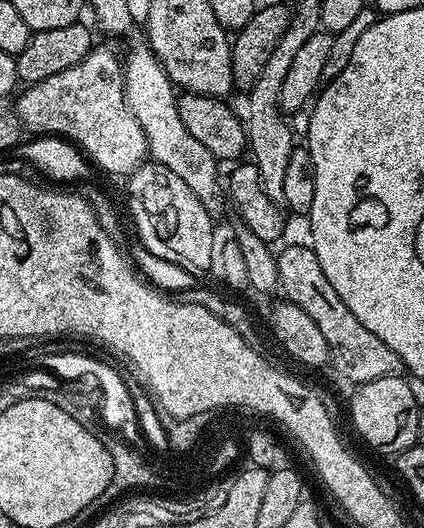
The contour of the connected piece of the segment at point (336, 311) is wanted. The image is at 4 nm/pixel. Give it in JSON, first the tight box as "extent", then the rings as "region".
{"extent":[276,242,401,385],"region":[[[306,242],[295,243],[292,247],[287,247],[282,252],[276,254],[277,273],[279,274],[279,291],[284,295],[286,302],[300,307],[309,315],[310,320],[321,329],[322,336],[328,342],[330,351],[330,366],[335,366],[335,371],[343,379],[348,379],[351,385],[377,381],[377,377],[386,375],[398,375],[401,371],[401,364],[397,353],[385,345],[337,297],[337,289],[329,285],[329,277],[321,273],[321,261],[317,261],[317,253]]]}

